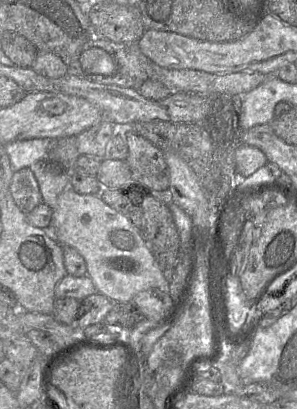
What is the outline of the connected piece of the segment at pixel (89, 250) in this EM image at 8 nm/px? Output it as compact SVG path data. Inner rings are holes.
M70 187L58 197L51 219L52 236L62 246L76 249L84 258L87 275L91 278L96 291L113 302L128 302L134 296L150 288L167 290L168 278L159 267L154 255L146 246L141 231L135 227L127 215L120 213L105 203L100 195L79 194Z

